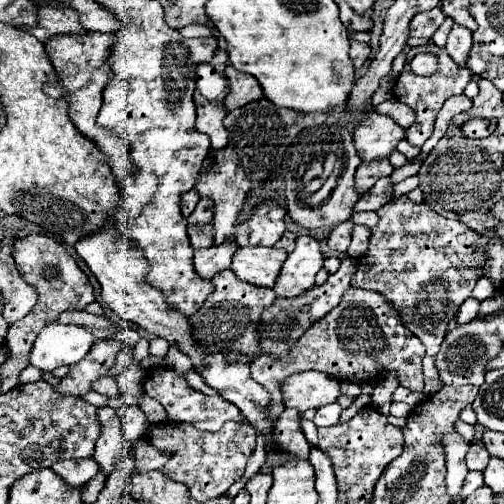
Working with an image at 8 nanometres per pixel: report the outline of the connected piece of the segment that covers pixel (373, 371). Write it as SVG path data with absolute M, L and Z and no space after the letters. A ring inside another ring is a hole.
M350 287L338 307L334 307L326 317L316 321L296 343L294 349L284 357L266 357L260 355L250 363L250 375L270 393L270 403L266 407L268 421L276 421L286 409L282 403L282 381L294 373L308 369L326 373L338 381L356 381L372 383L384 373L396 373L402 387L412 391L424 389L422 379L422 341L406 331L396 307L386 301L378 291L368 291L360 287Z

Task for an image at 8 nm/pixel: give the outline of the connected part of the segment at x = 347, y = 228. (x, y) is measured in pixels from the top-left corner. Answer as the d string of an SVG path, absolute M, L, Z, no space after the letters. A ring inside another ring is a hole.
M348 219L344 223L340 223L338 227L334 227L330 231L330 237L326 239L328 247L338 251L338 253L346 253L348 245L350 245L350 239L352 239L352 229L354 229L354 223Z

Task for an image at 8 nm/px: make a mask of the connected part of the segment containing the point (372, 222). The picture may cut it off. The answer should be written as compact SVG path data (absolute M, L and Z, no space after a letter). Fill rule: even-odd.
M356 213L354 217L352 217L352 221L356 223L356 225L366 225L366 227L376 227L378 225L378 221L380 221L380 217L378 217L378 213Z

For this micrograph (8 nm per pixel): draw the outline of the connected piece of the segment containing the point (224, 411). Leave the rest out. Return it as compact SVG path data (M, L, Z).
M158 367L156 371L150 371L146 381L144 381L144 391L146 395L150 395L152 399L158 399L162 403L162 407L168 413L170 421L178 421L178 423L192 423L194 427L202 429L202 431L218 431L222 427L222 423L226 421L238 421L244 423L244 417L240 415L238 407L234 407L232 403L220 399L220 397L208 397L202 395L198 391L194 391L184 377L176 375L172 369L168 367Z

